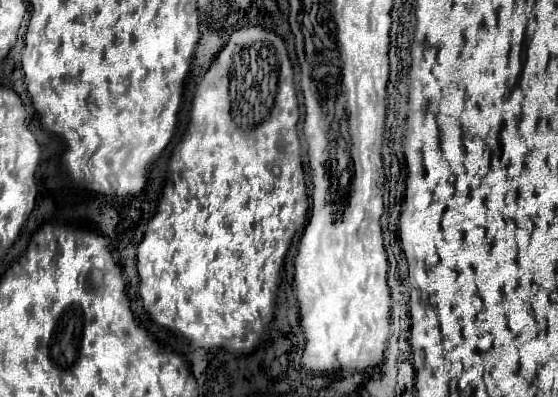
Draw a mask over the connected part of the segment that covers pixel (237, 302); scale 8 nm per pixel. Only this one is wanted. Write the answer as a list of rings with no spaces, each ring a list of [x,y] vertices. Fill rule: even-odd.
[[[259,26],[235,30],[197,86],[189,128],[175,146],[157,214],[137,248],[143,308],[155,324],[187,338],[199,350],[229,348],[249,354],[273,318],[283,260],[295,232],[305,228],[309,210],[297,122],[293,66],[283,40]],[[279,138],[285,140],[285,150],[279,150]]]

